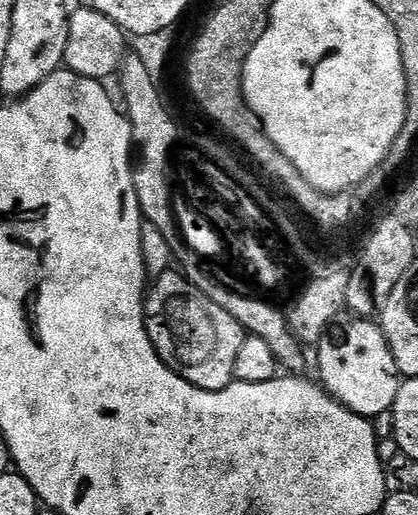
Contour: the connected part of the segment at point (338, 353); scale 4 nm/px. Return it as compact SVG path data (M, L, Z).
M350 317L347 323L342 322L335 322L325 338L316 344L317 378L326 393L343 403L349 411L371 421L377 420L377 415L385 411L387 414L393 408L400 386L400 372L392 357L392 349L374 319Z

